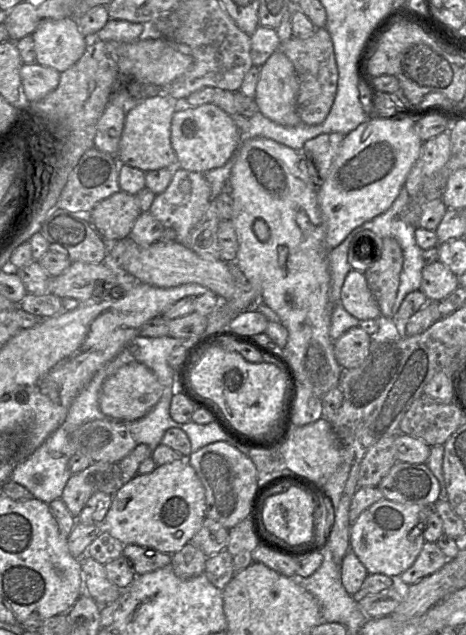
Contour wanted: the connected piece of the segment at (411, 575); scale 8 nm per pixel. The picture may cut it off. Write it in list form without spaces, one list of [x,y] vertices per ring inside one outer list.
[[[425,541],[414,563],[400,577],[405,584],[412,585],[441,569],[446,562],[447,557],[437,543]]]

